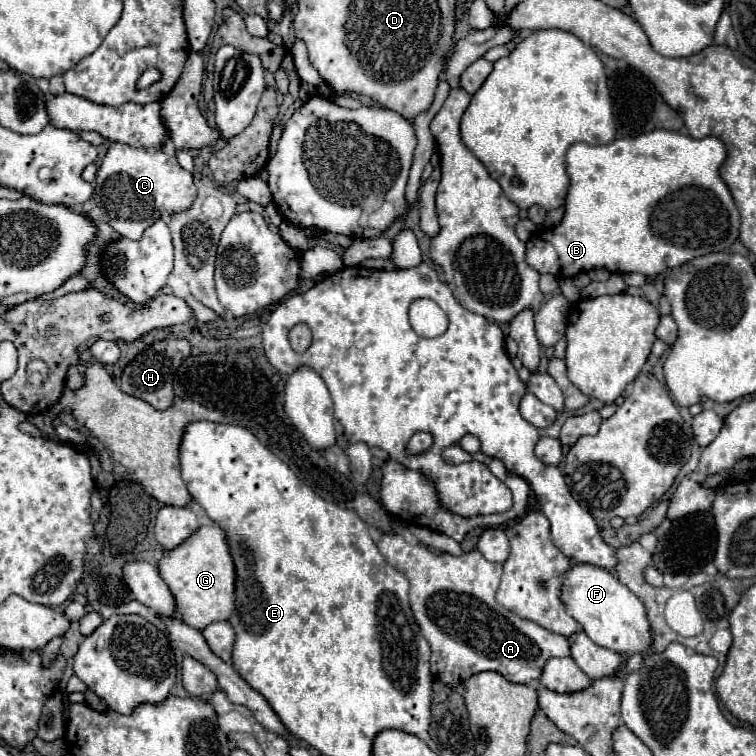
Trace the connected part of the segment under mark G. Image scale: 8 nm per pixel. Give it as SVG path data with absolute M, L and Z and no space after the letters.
M199 527L177 549L165 551L157 567L175 597L175 607L179 615L189 627L205 629L209 623L227 621L231 617L235 609L235 569L221 527Z

